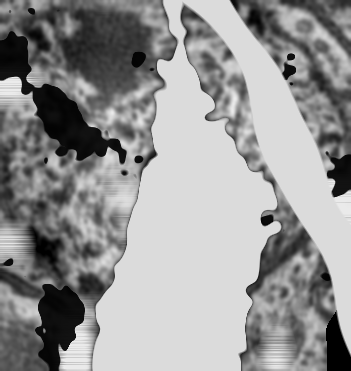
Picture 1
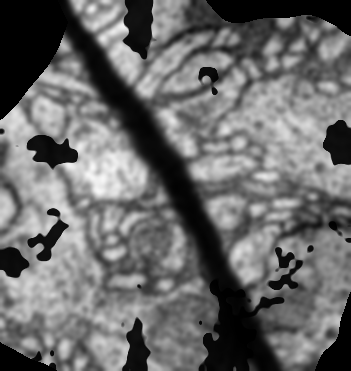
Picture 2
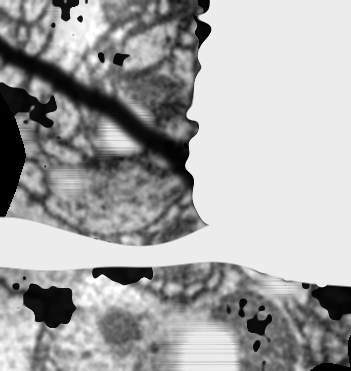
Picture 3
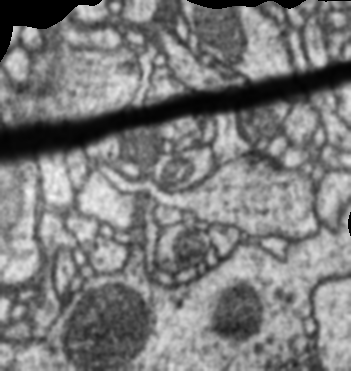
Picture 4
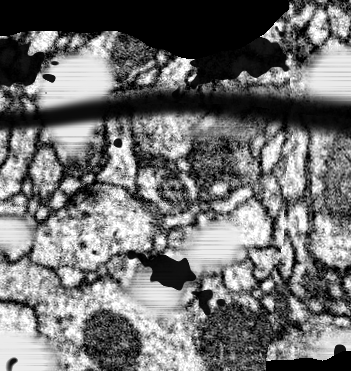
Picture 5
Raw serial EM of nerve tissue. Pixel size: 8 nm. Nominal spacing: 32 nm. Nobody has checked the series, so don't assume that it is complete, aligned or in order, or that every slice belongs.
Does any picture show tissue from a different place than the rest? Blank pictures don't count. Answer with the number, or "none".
1

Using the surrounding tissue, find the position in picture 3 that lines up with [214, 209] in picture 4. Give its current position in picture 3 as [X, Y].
[144, 214]

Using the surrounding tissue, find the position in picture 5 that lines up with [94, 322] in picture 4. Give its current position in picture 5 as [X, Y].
[255, 342]

